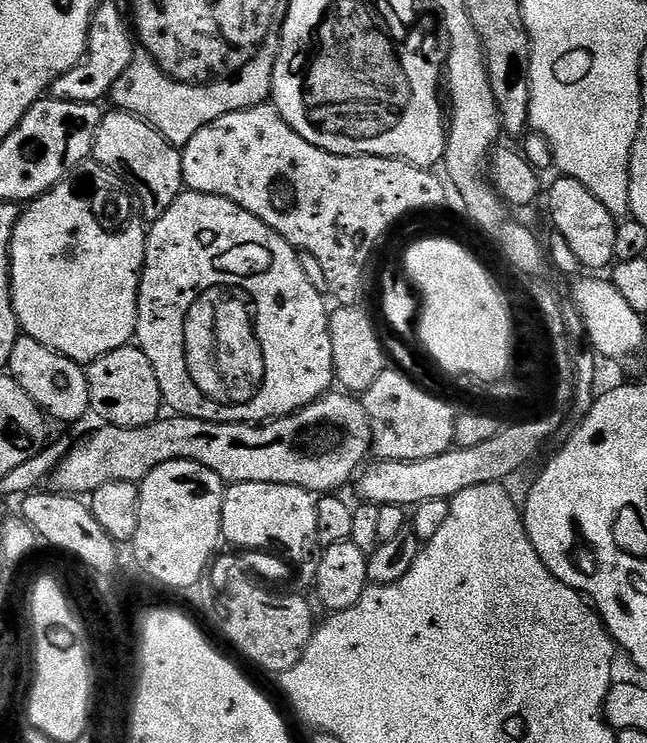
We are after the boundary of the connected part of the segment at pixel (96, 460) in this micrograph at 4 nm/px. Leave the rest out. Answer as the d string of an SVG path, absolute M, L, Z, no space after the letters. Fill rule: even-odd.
M332 390L294 414L259 424L219 424L175 414L165 415L153 424L137 428L104 424L93 436L78 441L69 452L65 451L61 455L59 464L52 471L50 484L53 484L51 487L57 493L80 498L97 492L99 488L106 486L106 482L139 485L158 466L175 460L189 460L198 462L198 466L206 466L206 470L214 470L214 474L218 474L229 485L246 482L293 484L313 494L332 494L340 490L343 484L350 483L352 475L354 480L357 473L365 467L369 459L368 452L370 456L372 451L372 431L363 403L355 395Z

